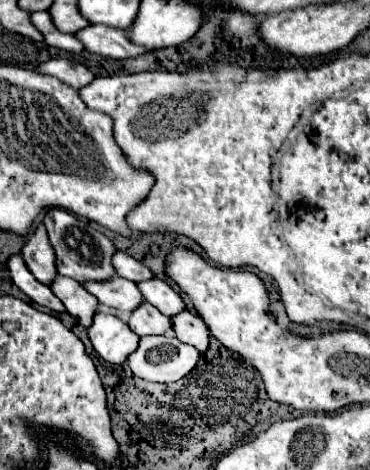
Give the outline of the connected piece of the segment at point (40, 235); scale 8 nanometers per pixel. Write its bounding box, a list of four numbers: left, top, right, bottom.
[22,225,56,285]

